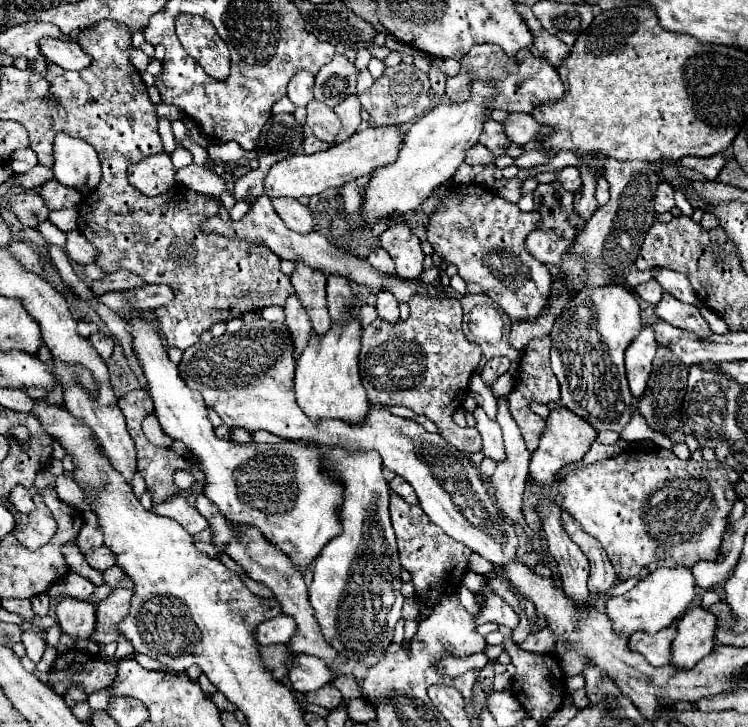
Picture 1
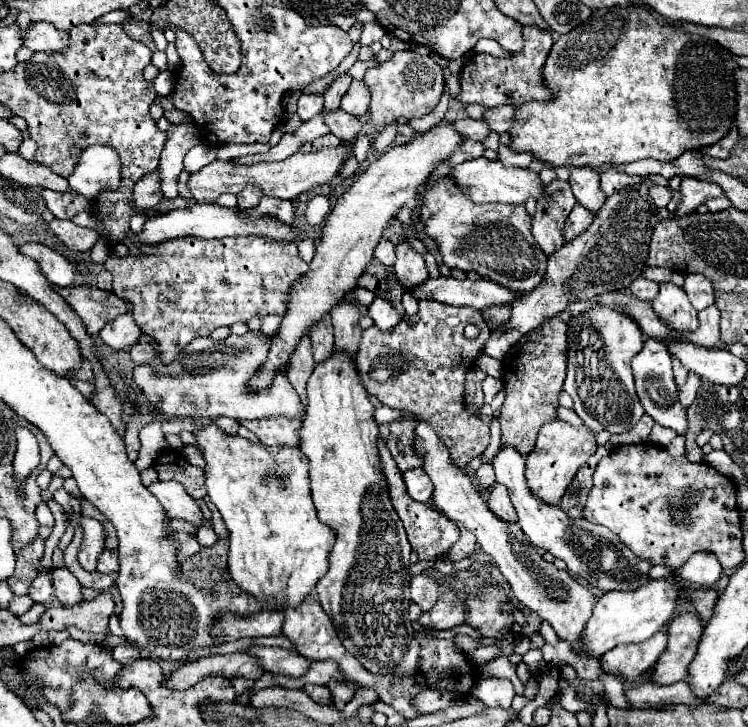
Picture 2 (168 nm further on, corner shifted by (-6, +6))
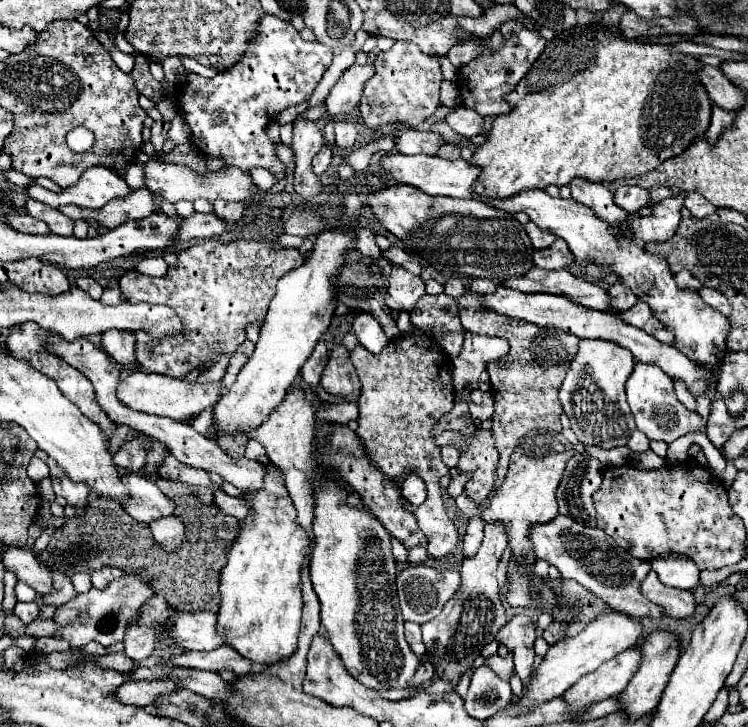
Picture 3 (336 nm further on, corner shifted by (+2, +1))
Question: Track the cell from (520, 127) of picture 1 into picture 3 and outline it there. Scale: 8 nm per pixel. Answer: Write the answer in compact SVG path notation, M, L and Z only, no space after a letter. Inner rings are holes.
M456 108L446 116L446 122L452 126L452 130L456 130L458 134L464 134L468 138L478 136L478 134L486 134L484 128L484 116L480 116L478 112L470 110L470 108Z

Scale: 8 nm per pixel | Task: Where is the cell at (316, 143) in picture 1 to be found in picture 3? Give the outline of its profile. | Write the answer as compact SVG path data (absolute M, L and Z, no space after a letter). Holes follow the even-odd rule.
M322 146L322 150L314 156L314 162L312 162L312 170L320 176L326 168L328 168L328 164L330 164L330 158L332 158L332 152L330 152L330 146Z

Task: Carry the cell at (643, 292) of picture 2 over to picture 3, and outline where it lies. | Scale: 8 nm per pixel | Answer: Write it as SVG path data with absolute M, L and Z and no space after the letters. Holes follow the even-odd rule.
M622 282L612 284L610 290L608 290L608 294L610 294L612 306L614 306L618 312L624 312L624 310L632 308L632 306L640 300L640 298L638 298L626 284L622 284Z

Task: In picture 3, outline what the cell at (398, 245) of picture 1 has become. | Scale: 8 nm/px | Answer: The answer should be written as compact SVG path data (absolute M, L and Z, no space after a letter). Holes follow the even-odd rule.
M392 266L388 290L384 294L386 306L392 310L412 310L418 298L424 294L424 282L420 276L402 270L400 266Z

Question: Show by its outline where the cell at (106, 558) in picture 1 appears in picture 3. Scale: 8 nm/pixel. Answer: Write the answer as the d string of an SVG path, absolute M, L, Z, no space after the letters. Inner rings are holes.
M104 566L104 568L100 568L100 570L92 570L92 572L90 572L92 586L98 588L98 590L102 590L102 588L106 588L112 580L120 578L122 574L124 574L122 570L118 570L118 568L110 568L110 566Z

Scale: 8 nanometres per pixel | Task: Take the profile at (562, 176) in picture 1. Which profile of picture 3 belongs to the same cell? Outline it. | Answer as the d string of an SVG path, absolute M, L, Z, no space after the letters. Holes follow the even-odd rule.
M574 178L574 182L570 182L570 190L576 202L594 210L596 218L602 218L604 222L610 224L624 222L626 210L614 204L614 194L608 190L606 184L600 182L594 184L594 182L584 182L584 178Z

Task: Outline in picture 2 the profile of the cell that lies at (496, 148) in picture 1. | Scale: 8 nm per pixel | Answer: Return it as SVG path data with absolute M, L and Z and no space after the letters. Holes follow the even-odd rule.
M470 117L454 121L454 129L456 129L462 137L474 139L474 141L482 141L482 139L490 133L490 127L486 125L486 121L482 121L482 119L470 119Z

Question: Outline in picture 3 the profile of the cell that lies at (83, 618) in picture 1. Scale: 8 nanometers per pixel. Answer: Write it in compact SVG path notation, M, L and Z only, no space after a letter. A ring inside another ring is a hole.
M4 546L2 562L6 568L14 570L20 582L26 582L32 586L38 594L50 594L52 590L52 572L38 562L38 558L28 552L26 548L14 548L14 546Z

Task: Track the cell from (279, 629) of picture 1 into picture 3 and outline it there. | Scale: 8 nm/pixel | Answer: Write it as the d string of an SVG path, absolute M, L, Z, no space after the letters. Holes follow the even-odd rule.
M178 612L172 620L170 638L184 650L214 650L226 644L226 638L218 634L216 612Z

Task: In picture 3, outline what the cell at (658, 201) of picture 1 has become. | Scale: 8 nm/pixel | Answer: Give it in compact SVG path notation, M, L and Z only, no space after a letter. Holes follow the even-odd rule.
M622 186L614 194L614 202L626 212L638 212L640 208L648 206L648 200L650 200L648 190L640 186Z

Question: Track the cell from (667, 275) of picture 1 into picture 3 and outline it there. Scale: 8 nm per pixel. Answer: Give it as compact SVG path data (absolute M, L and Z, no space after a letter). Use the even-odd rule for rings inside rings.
M702 286L702 288L698 290L698 296L700 296L708 306L712 306L714 310L720 310L724 315L729 314L730 306L728 304L728 300L726 300L726 296L724 296L724 294L720 294L718 290L708 288L708 286Z

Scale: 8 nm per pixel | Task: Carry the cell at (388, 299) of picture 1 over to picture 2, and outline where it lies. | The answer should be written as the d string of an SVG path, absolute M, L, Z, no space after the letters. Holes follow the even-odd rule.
M374 299L372 305L368 307L368 315L372 317L374 321L374 327L378 327L380 331L390 331L394 329L394 325L398 325L400 317L398 313L394 313L394 307L388 305L388 301L382 301L382 299Z

